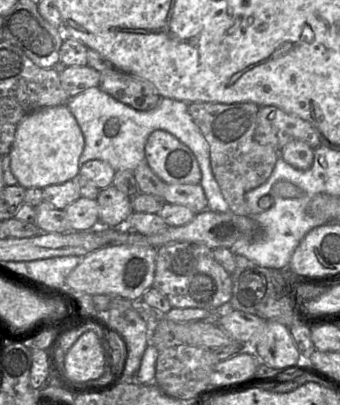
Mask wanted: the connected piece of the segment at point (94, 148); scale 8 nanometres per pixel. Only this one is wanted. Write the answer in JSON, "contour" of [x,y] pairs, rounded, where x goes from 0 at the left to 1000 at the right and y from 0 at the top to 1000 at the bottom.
{"contour":[[[271,215],[209,240],[194,259],[247,338],[250,356],[232,390],[232,410],[253,398],[288,393],[315,400],[338,422],[391,422],[426,395],[426,356],[435,336],[456,321],[485,321],[568,375],[591,422],[585,454],[609,494],[609,516],[624,523],[674,521],[674,509],[621,417],[615,358],[556,279],[556,257],[503,242],[474,242],[450,272],[409,274],[350,252],[291,215]]]}

